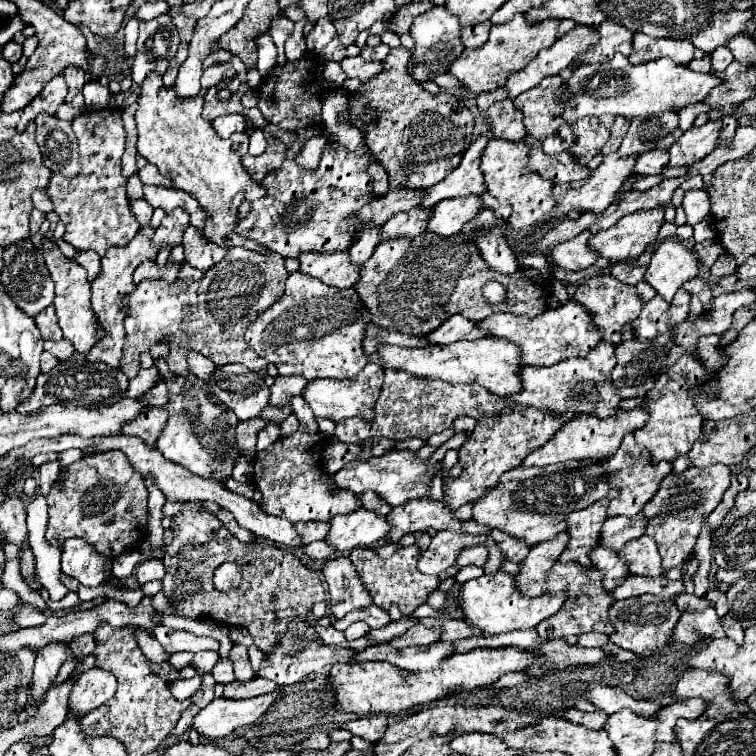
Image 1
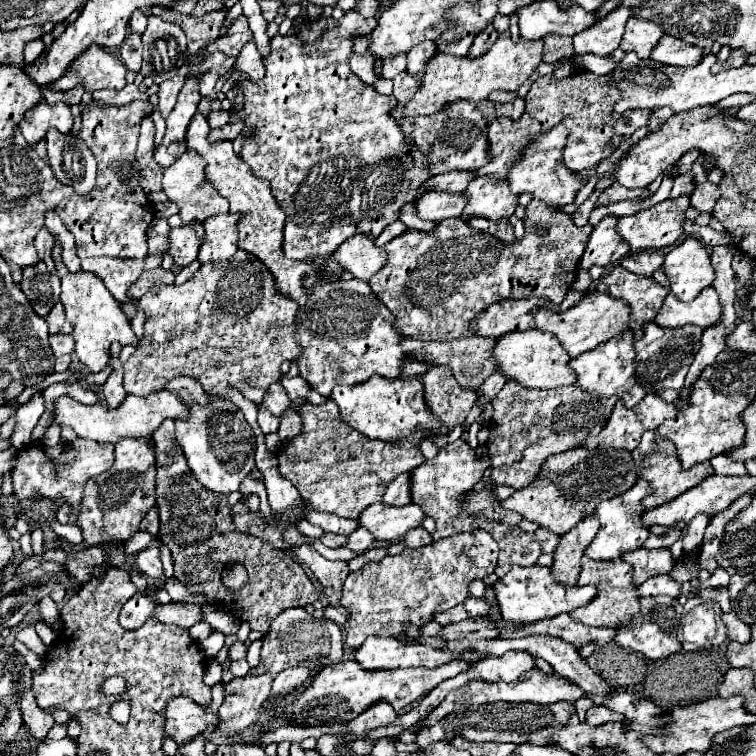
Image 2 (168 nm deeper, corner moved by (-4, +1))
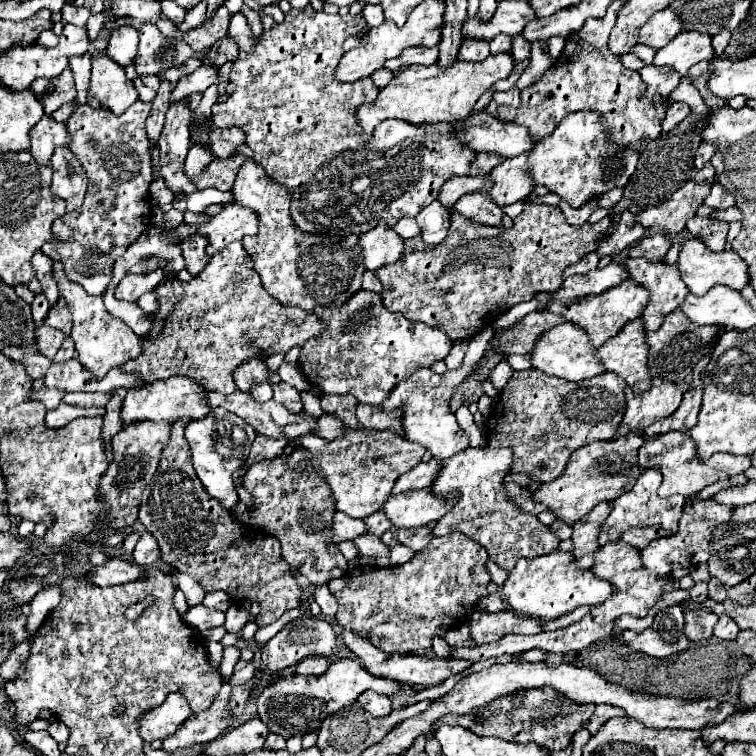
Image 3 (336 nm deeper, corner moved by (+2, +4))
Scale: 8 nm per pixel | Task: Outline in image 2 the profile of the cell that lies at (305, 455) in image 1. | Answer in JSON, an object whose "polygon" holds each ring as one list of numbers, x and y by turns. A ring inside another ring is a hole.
{"polygon":[[330,399,318,407,302,403,298,413,302,417,302,433,278,447,278,471,298,489,304,503,316,511,358,519,364,507,382,501,384,487,388,487,396,475,424,463,418,447,400,449,378,439,372,439,372,453,362,453,364,449,368,451,368,445,362,445,368,437,340,423,336,403]]}

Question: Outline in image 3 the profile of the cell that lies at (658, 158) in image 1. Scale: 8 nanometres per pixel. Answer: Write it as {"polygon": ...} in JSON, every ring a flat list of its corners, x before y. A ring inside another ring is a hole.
{"polygon":[[702,142,700,144,700,148,696,150,696,168,700,170,712,156,714,156,714,152,716,152,716,146,714,144,710,144,710,142]]}

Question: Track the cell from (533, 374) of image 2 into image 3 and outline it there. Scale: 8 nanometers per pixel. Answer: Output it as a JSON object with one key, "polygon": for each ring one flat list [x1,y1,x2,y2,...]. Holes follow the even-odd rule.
{"polygon":[[558,324,538,340,538,346,530,356,532,356,534,368,570,382,580,382,606,372,604,364,596,356,596,350,598,348,592,346,586,330,582,330,578,324]]}

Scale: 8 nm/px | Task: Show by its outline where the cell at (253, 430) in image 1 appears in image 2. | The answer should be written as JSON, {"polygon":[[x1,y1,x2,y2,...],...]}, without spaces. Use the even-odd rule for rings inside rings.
{"polygon":[[288,409,284,415,280,415,280,427,278,437,282,441,292,439,296,433,300,433,300,415,294,409]]}

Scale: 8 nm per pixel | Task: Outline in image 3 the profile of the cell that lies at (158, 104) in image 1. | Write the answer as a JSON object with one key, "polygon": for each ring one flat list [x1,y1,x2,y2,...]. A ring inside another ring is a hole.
{"polygon":[[246,162,232,194,240,206,254,208,260,216,260,230,256,236,244,236,242,244,254,262,254,270,262,278,262,286,284,306,298,306,306,312,314,312,318,306,344,306,358,290,362,290,362,276,366,266,362,264,362,250,358,248,358,236,324,236,310,234,296,228,290,218,292,192,286,186,272,182,264,168]]}

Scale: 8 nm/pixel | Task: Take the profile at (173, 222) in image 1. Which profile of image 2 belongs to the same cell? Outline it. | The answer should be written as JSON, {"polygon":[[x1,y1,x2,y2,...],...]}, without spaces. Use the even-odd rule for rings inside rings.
{"polygon":[[192,221,182,227,174,227,170,229,170,235,168,235,170,247,166,253,174,259,176,265,186,267,196,259,202,235,204,235,204,227,198,221]]}

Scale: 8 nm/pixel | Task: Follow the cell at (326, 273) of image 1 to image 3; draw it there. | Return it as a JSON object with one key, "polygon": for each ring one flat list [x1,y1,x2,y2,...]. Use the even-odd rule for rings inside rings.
{"polygon":[[378,224,374,230,362,234,358,246,364,252,364,264,370,270,400,260,404,252,404,240,388,224]]}

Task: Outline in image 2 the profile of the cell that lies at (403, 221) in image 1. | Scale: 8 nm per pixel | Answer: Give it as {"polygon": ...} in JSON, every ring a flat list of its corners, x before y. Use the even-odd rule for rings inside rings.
{"polygon":[[424,193,414,203,416,215,426,221,442,221,448,217,458,217,464,209,464,197,458,193]]}

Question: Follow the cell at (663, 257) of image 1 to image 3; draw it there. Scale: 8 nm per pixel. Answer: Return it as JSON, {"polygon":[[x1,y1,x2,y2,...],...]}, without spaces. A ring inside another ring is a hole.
{"polygon":[[692,238,692,240,686,240,682,244,678,266,680,266,680,272,682,272,682,280,686,282,686,286,690,288,690,292,698,294,698,296,706,294,716,284,724,284,724,286,730,286,734,290,742,290,750,282,748,264,734,250,712,252,704,244,704,240,700,240,700,238]]}

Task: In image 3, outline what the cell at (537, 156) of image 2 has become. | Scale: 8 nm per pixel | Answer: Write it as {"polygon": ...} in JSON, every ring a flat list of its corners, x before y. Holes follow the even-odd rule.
{"polygon":[[580,110,566,116,548,138,540,140,530,152,528,170,536,184,548,186,560,198,566,198,572,208,582,208,590,198,598,198,612,188,624,188,636,170,638,150,634,146,616,146,608,140,600,112]]}

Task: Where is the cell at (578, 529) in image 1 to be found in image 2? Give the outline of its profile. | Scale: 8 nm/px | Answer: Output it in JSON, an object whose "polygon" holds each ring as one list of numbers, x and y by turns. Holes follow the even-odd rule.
{"polygon":[[638,479,634,483,634,487,630,487,624,495,616,495,612,499,606,499,604,503,600,503,596,507,594,519,600,521,600,529,598,529,596,537,592,539,592,543,586,547,586,555,590,559,612,561,612,559,618,559,624,551,634,551,634,549,640,549,644,545,650,531,648,531,648,527,644,527,640,523,640,515,644,513,644,509,640,507,640,499,644,499,644,495,648,495,648,491,650,491,648,483,644,479]]}

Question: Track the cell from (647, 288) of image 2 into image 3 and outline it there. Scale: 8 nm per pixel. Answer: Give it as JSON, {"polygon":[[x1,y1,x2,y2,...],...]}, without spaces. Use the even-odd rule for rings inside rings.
{"polygon":[[628,258,630,278,638,280,650,292,650,304,642,318,646,318,646,332,656,332,664,318,674,312,688,296,688,288,680,276,678,264,666,264,662,260,650,262,646,258]]}

